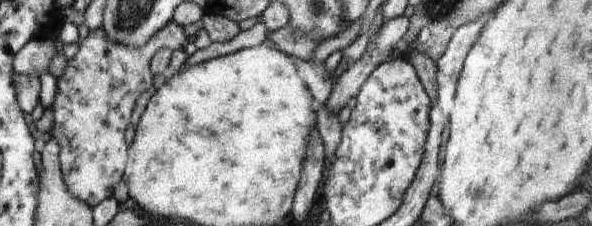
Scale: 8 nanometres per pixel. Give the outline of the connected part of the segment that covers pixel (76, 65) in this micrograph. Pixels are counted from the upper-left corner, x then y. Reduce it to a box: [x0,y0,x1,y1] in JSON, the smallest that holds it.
[50,23,187,206]

